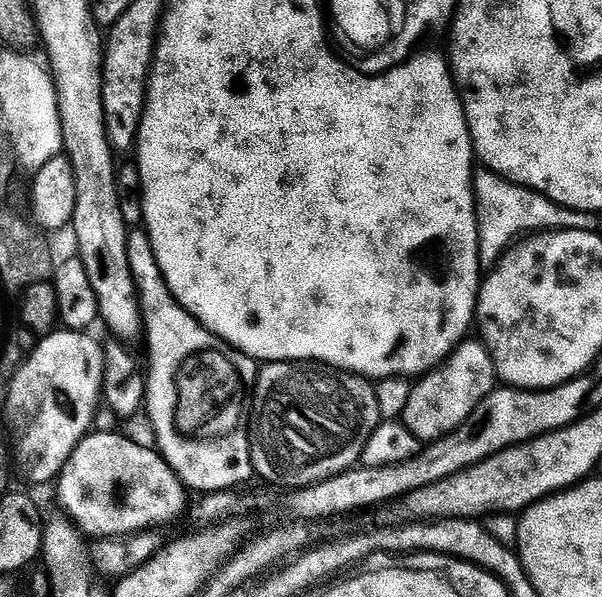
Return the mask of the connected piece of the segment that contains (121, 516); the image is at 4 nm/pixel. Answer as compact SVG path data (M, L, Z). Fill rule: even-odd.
M97 431L89 432L87 436L81 438L80 442L76 445L76 449L69 456L68 462L65 463L64 469L61 470L58 476L58 484L56 493L60 496L60 505L65 514L74 522L75 528L79 530L81 534L89 533L92 537L120 537L125 535L141 534L145 531L155 530L156 525L164 525L167 521L172 521L180 512L184 509L184 504L187 503L189 494L186 492L186 486L183 481L180 480L180 476L168 466L163 457L155 448L149 447L147 449L144 445L139 445L136 441L131 441L128 437L123 437L120 433L96 433Z

